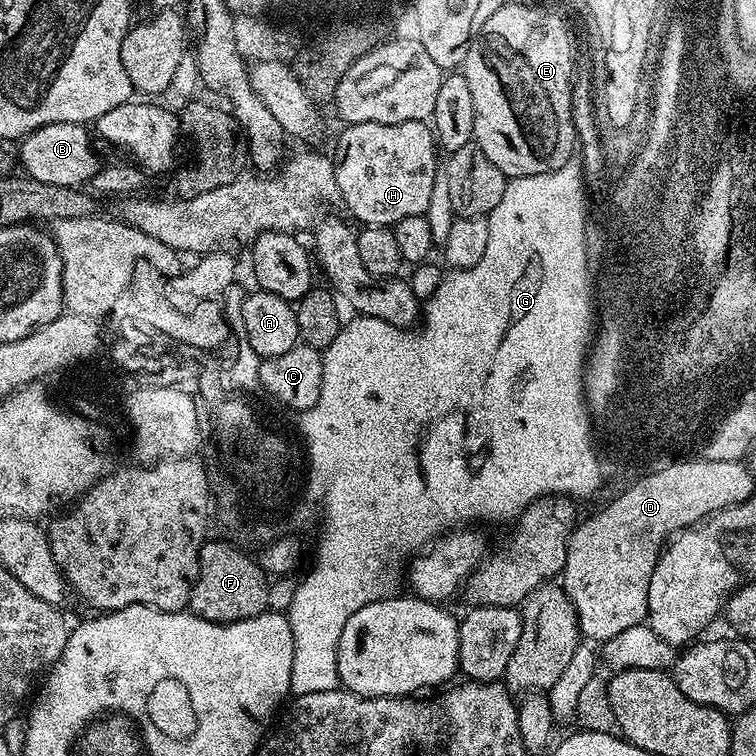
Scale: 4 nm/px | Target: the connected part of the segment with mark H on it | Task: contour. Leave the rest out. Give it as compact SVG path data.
M422 120L401 124L362 122L343 129L334 155L336 192L364 226L395 226L411 216L423 216L430 202L438 167L438 141Z

